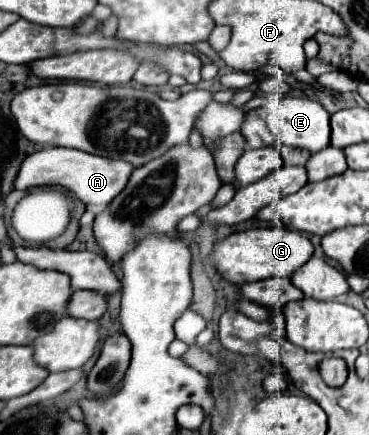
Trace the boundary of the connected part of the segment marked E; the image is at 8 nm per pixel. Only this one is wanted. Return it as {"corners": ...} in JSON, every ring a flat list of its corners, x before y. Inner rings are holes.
{"corners":[[270,95,268,97,268,111,270,111,270,117,268,117,268,127,274,135,278,135,278,141,282,145,288,145,288,147,300,147,300,149,306,149,306,151,312,151,312,153,318,153,322,149,326,149,330,145,330,113,314,99,308,99,308,97,288,97,288,95]]}

